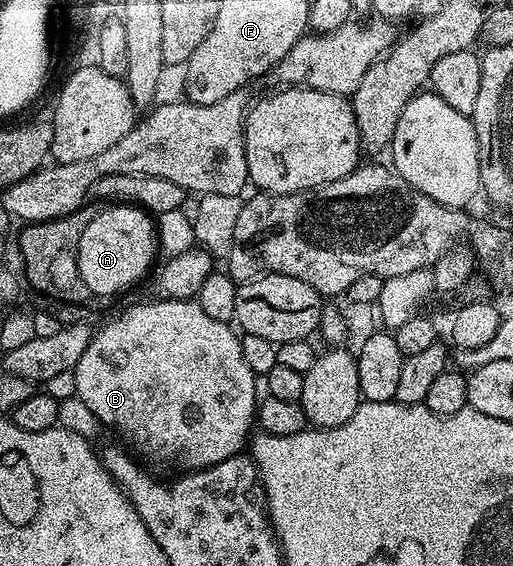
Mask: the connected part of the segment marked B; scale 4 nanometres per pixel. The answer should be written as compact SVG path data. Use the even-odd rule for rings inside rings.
M153 297L150 303L137 303L134 307L126 309L122 315L114 317L110 323L105 323L94 330L93 340L83 349L83 357L79 357L77 366L72 370L75 377L75 389L77 398L83 401L90 409L93 416L102 425L109 425L116 429L121 435L121 440L140 460L152 470L173 471L169 473L188 473L197 471L219 461L227 460L231 456L244 450L243 445L247 443L248 437L253 429L256 416L256 405L259 401L259 379L253 370L247 365L243 357L243 349L238 332L232 326L223 321L215 321L215 317L207 317L203 309L193 299L167 299L164 297Z

